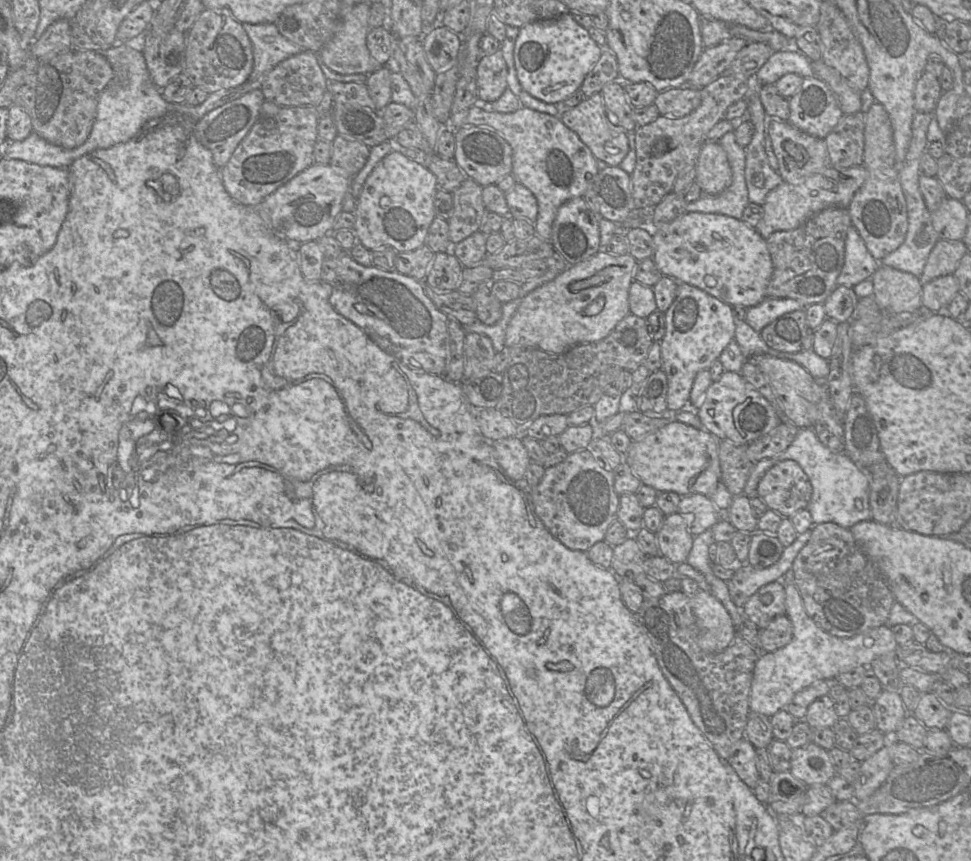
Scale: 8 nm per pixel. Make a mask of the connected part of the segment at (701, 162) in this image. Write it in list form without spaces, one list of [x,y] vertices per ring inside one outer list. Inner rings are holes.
[[[706,142],[696,163],[695,181],[705,195],[718,195],[732,182],[726,152],[718,142]]]

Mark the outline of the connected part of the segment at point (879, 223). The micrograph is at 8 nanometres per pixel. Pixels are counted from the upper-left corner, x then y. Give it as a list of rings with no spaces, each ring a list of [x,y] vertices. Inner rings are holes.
[[[874,102],[865,113],[863,166],[868,177],[848,206],[852,225],[864,240],[868,251],[881,261],[905,240],[908,229],[906,200],[895,162],[893,130],[885,108]]]

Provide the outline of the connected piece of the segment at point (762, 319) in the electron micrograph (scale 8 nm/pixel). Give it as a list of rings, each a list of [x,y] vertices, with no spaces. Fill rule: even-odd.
[[[765,298],[756,306],[747,309],[744,321],[756,332],[760,333],[765,326],[777,318],[805,308],[803,304],[795,299]]]

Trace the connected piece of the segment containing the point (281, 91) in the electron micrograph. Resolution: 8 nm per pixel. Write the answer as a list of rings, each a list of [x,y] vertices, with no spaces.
[[[303,50],[277,64],[266,76],[261,91],[266,100],[283,106],[317,106],[327,90],[328,79],[325,77],[316,53]]]

